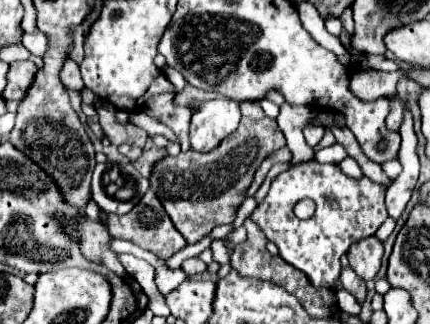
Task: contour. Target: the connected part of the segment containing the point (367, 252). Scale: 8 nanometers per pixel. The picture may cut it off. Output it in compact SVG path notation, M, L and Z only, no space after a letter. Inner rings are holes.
M366 237L350 245L348 249L348 261L350 267L356 271L356 275L364 281L370 281L376 277L380 263L384 255L384 245L378 237Z

